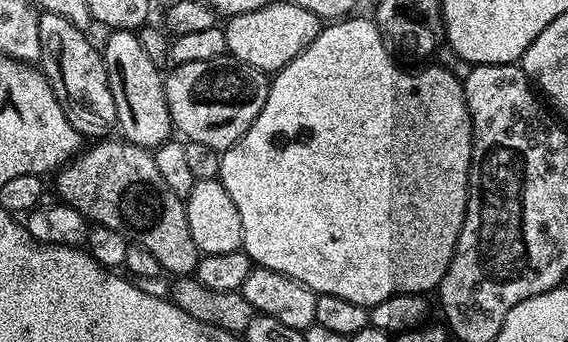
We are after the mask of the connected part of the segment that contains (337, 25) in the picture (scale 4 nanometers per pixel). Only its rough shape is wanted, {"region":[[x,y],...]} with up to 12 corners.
{"region":[[372,18],[272,76],[221,184],[256,266],[440,288],[462,80]]}

